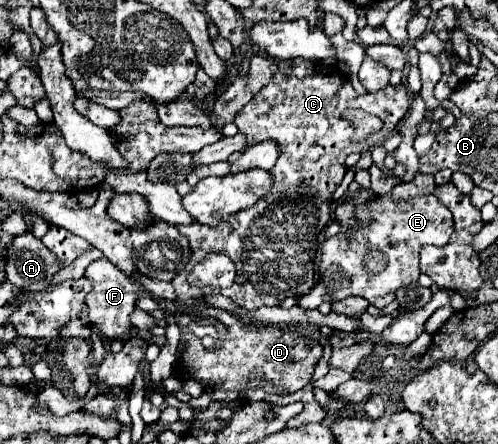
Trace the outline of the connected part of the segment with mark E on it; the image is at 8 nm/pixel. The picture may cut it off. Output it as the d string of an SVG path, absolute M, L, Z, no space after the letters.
M392 193L372 199L372 223L356 231L342 231L322 243L319 263L320 279L312 291L298 299L302 309L316 309L320 303L346 299L350 295L364 297L370 305L382 309L392 303L396 289L418 279L418 251L422 245L448 243L454 223L450 211L434 195L418 195L412 199L394 199Z

